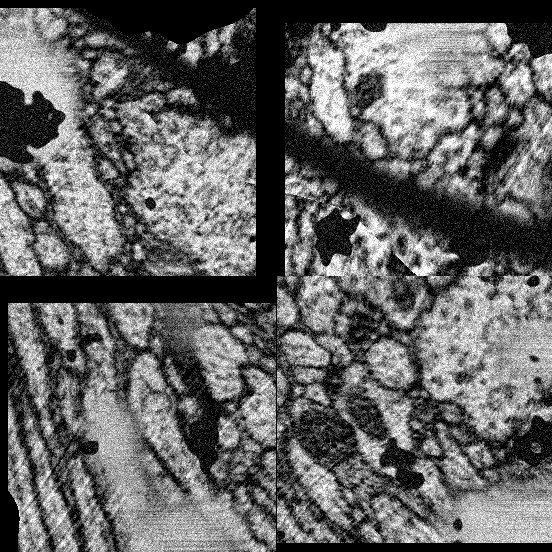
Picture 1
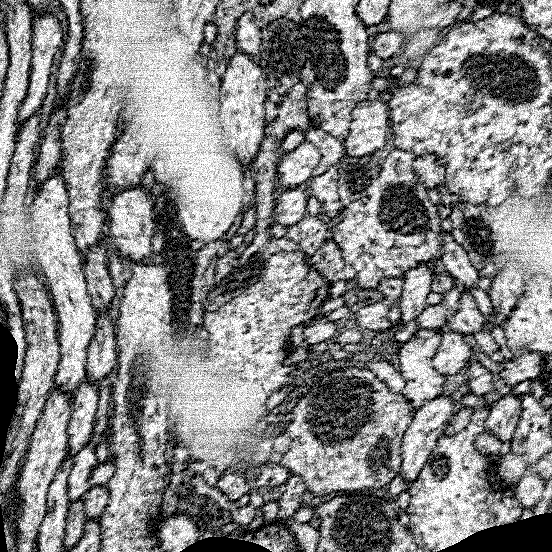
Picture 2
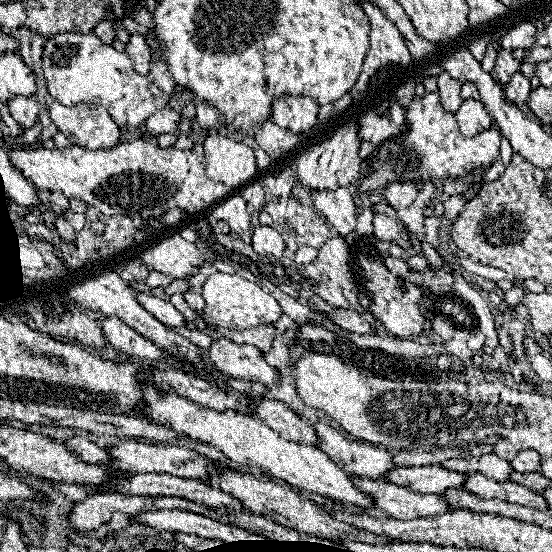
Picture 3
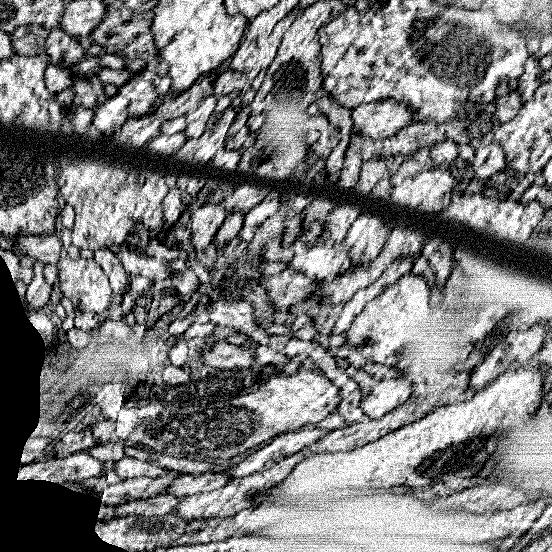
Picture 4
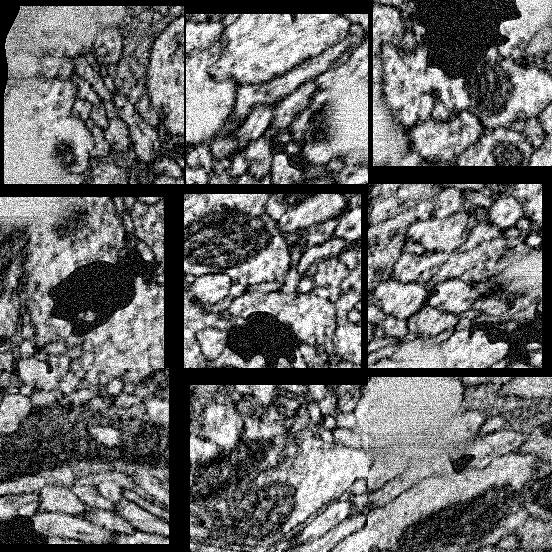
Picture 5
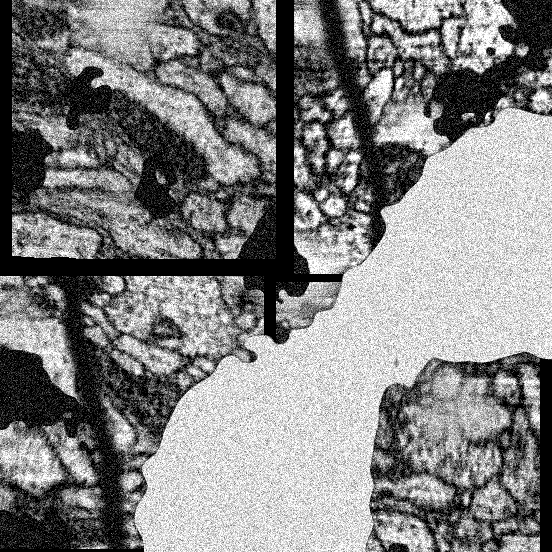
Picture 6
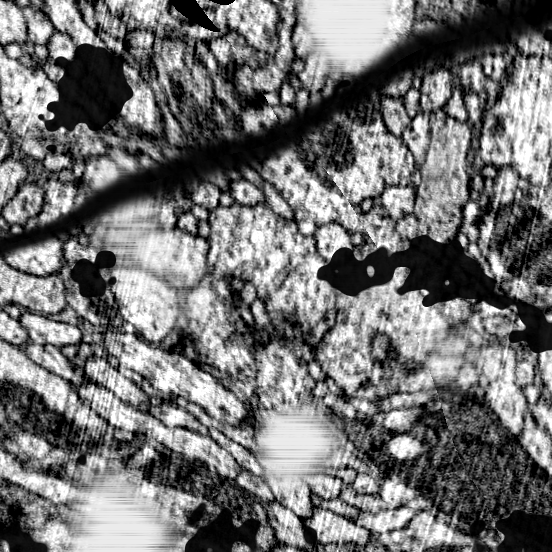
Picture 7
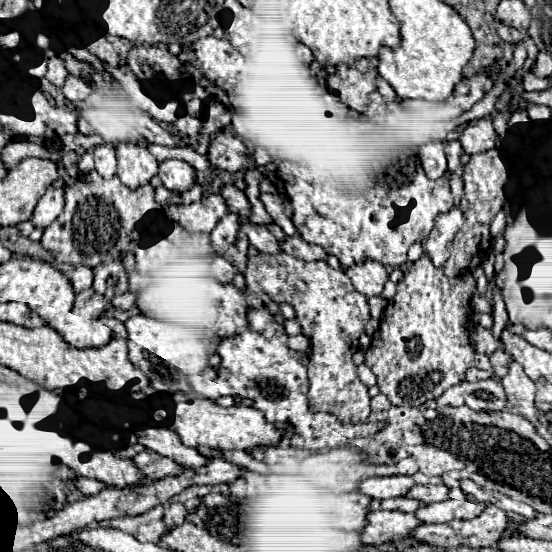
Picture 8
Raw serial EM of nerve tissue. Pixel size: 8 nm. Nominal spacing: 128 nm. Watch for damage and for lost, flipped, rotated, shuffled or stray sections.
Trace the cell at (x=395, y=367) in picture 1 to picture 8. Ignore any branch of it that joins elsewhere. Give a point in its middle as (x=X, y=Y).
(x=135, y=165)

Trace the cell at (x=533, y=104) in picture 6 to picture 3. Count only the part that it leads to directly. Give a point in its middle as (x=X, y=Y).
(x=518, y=92)

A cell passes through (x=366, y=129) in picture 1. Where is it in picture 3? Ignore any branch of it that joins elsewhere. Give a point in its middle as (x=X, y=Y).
(x=543, y=101)

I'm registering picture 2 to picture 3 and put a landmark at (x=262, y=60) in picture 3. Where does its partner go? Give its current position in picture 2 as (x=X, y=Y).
(x=464, y=110)

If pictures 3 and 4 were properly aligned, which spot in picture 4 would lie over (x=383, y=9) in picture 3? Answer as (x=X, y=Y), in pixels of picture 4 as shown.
(x=302, y=10)

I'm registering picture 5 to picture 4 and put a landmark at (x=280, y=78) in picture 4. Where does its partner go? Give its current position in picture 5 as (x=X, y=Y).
(x=308, y=120)

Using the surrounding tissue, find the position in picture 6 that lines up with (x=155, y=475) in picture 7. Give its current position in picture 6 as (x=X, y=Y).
(x=242, y=203)

